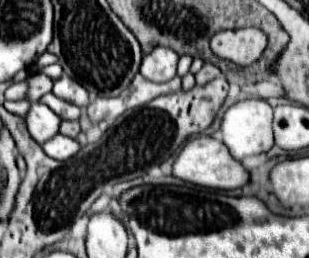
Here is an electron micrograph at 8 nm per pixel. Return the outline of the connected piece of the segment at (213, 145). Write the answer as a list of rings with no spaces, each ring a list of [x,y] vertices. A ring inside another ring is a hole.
[[[197,136],[185,142],[179,158],[173,164],[173,176],[197,186],[217,190],[235,190],[249,182],[249,172],[243,168],[243,164],[229,154],[227,146],[221,140],[215,140],[211,136]]]

